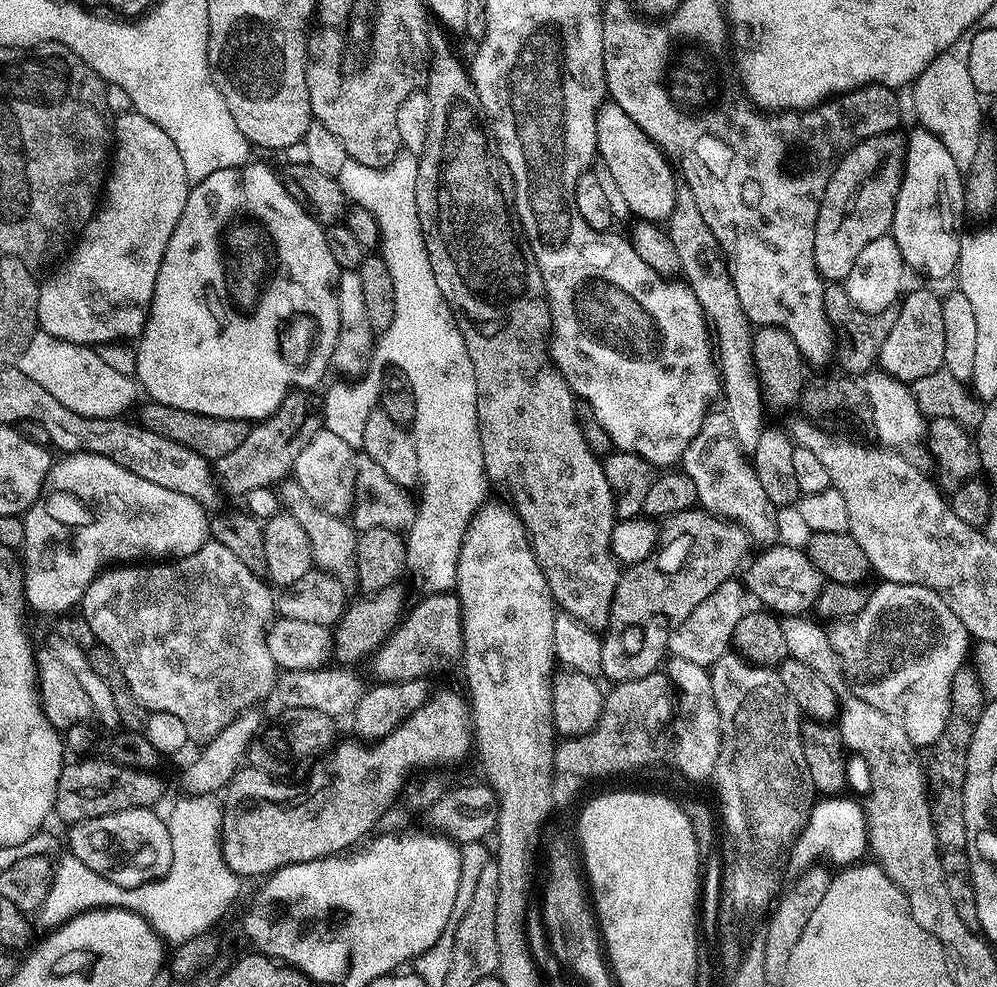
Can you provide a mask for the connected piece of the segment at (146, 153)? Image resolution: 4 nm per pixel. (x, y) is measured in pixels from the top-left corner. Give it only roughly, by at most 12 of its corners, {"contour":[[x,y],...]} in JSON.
{"contour":[[135,110],[114,120],[102,199],[39,327],[135,341],[189,187]]}

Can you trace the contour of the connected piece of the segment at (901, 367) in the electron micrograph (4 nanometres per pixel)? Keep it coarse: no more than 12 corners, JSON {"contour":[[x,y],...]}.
{"contour":[[907,291],[879,369],[911,384],[944,365],[942,298]]}

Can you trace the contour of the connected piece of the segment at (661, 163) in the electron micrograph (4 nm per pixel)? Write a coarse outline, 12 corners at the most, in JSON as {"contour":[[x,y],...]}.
{"contour":[[622,110],[596,115],[599,163],[629,213],[667,221],[676,208],[669,157]]}

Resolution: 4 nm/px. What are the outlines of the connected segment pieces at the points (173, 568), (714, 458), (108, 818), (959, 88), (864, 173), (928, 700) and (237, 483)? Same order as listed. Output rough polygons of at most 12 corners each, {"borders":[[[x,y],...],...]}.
{"borders":[[[209,539],[82,615],[148,712],[217,736],[278,677],[273,589]],[[727,412],[705,415],[682,470],[703,511],[777,539],[774,505]],[[131,808],[73,824],[67,851],[123,888],[166,875],[168,822]],[[971,35],[911,85],[919,127],[957,162],[971,157],[981,97],[970,80]],[[905,137],[866,138],[836,164],[814,262],[843,282],[889,235]],[[880,582],[834,632],[851,691],[931,746],[968,631]],[[293,391],[214,462],[228,496],[269,488],[295,469],[322,427]]]}

